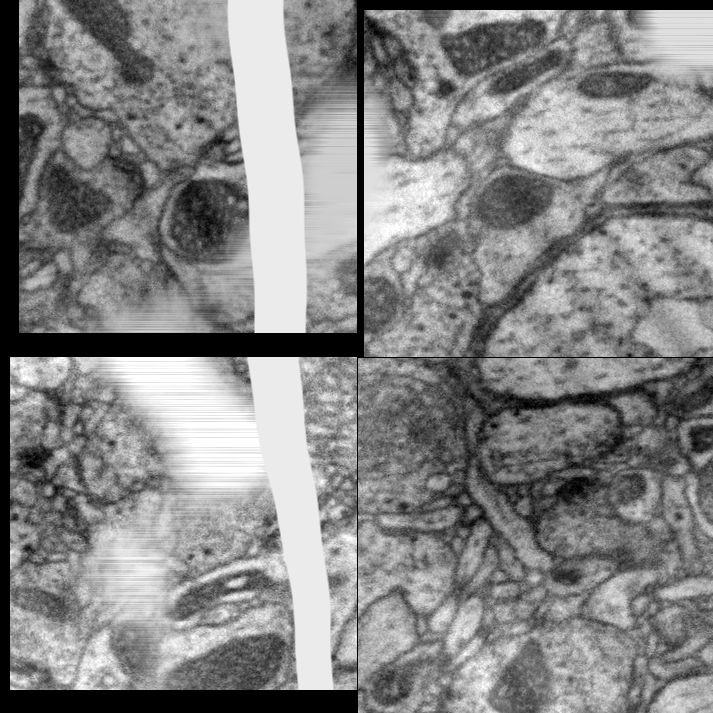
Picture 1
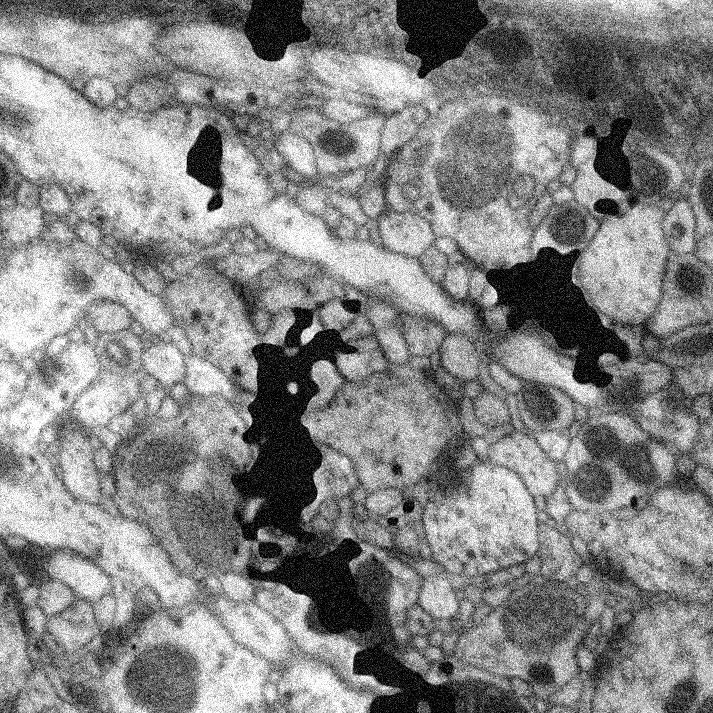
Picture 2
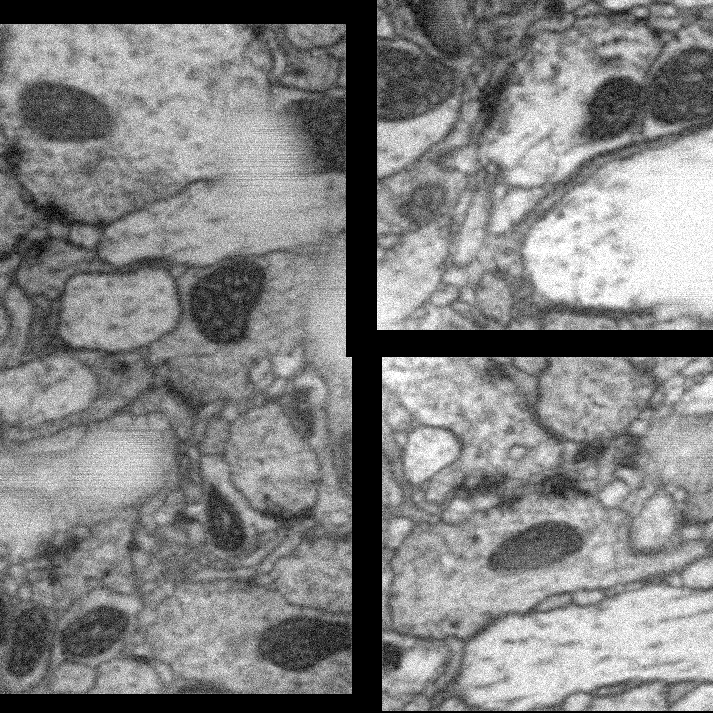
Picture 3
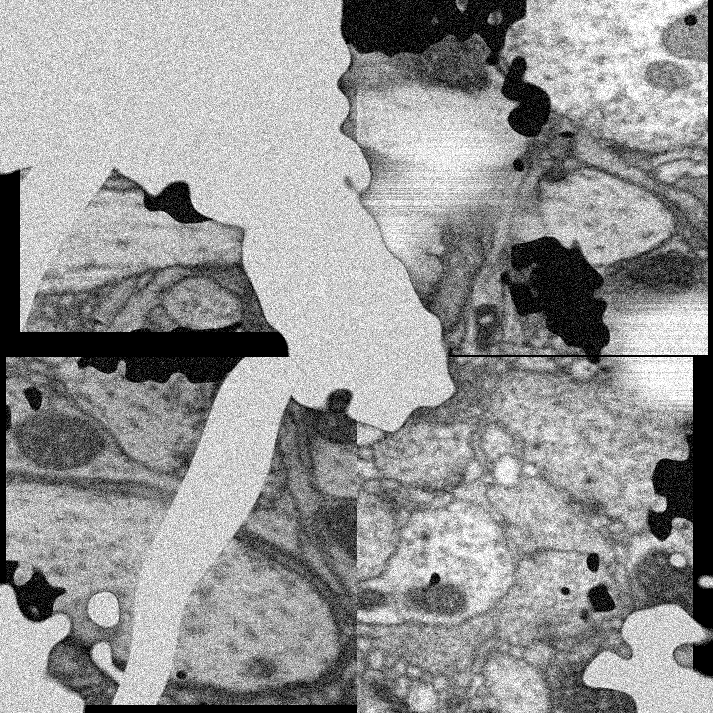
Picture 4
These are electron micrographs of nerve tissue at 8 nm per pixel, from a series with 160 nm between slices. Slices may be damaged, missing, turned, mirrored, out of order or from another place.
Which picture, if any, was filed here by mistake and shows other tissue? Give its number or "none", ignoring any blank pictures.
2

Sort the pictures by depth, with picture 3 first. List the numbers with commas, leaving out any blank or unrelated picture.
3, 4, 1

